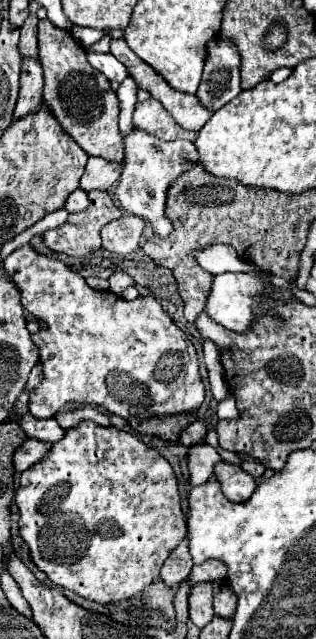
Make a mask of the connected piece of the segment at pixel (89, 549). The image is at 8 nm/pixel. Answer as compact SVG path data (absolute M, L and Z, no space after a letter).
M80 422L74 428L68 428L64 438L60 442L54 442L50 452L44 454L42 460L38 460L34 466L30 466L28 470L24 470L20 474L20 484L16 488L16 506L20 510L20 536L22 540L28 544L30 548L30 558L32 562L56 584L62 586L66 590L72 590L88 600L100 602L100 604L110 604L110 602L122 602L128 600L140 592L144 592L144 588L148 588L160 574L164 560L168 558L168 554L186 538L186 518L184 512L180 508L180 494L178 494L178 480L176 474L172 470L172 466L152 448L148 448L138 436L118 430L114 426L100 426L96 422Z

